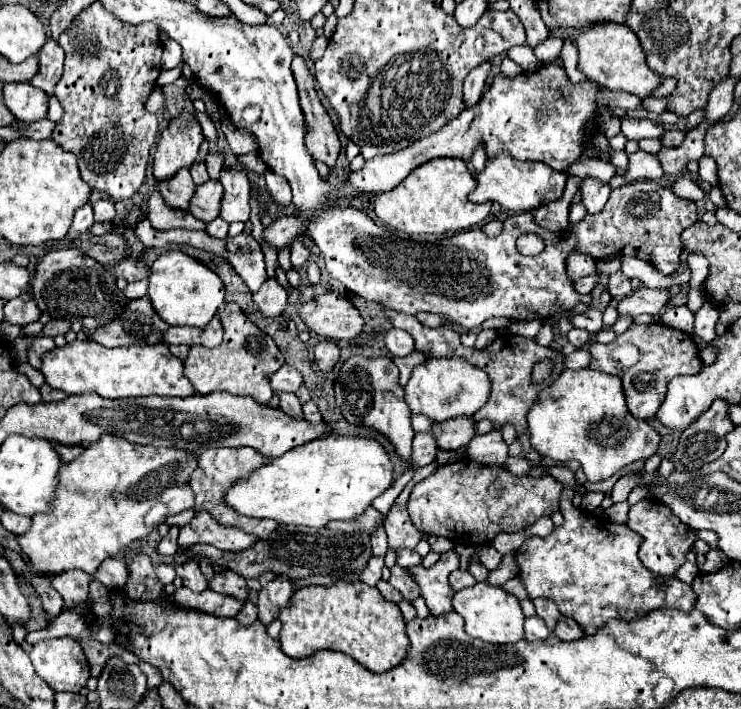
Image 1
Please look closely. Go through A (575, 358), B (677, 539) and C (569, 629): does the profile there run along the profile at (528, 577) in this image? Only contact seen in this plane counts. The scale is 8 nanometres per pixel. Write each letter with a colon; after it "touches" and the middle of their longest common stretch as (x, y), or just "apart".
A: apart
B: touches (639, 557)
C: touches (575, 622)

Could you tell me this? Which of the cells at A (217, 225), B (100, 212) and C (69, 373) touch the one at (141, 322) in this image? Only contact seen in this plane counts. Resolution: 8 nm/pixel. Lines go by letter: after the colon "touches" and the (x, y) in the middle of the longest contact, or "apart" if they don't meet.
A: apart
B: apart
C: touches (123, 345)

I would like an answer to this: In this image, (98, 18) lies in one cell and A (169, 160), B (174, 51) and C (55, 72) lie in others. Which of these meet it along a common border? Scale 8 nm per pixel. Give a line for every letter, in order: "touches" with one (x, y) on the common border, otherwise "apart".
A: touches (153, 148)
B: touches (161, 57)
C: touches (62, 65)

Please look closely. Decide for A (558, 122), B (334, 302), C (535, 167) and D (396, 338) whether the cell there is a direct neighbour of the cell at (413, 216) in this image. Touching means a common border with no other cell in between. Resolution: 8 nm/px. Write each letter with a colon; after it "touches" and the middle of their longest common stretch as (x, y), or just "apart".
A: touches (419, 166)
B: apart
C: touches (473, 189)
D: apart

